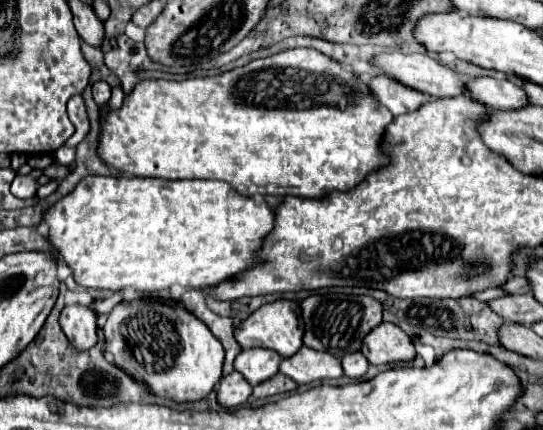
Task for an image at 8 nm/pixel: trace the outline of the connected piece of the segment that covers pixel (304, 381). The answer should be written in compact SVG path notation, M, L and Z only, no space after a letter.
M301 347L293 357L283 359L279 371L299 385L309 385L323 379L337 379L343 375L341 359L309 347Z

